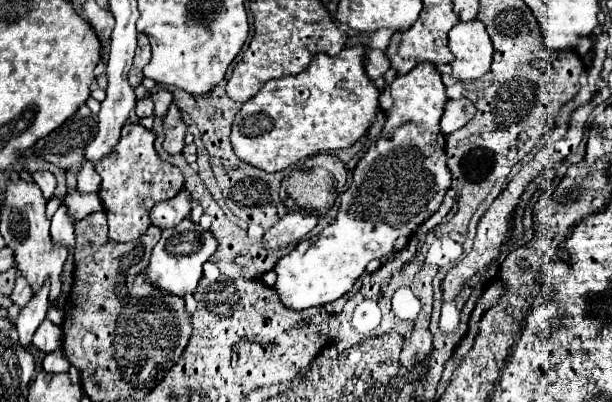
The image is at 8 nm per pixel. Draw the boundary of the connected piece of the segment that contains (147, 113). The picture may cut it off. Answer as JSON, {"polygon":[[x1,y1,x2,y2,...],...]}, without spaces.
{"polygon":[[138,99,136,101,136,107,134,107,134,113,138,119,144,119,144,117,152,117,152,111,154,111,154,105,152,105,152,99]]}

